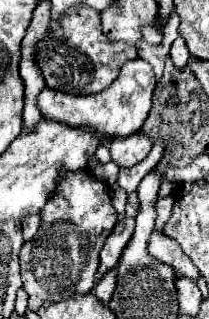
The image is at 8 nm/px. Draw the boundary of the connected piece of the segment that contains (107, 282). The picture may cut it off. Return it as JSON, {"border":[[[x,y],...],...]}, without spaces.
{"border":[[[113,268],[113,270],[109,270],[99,282],[97,282],[97,286],[95,286],[95,296],[101,300],[101,302],[109,302],[111,300],[111,294],[113,294],[113,290],[115,290],[115,276],[117,276],[117,270]]]}

